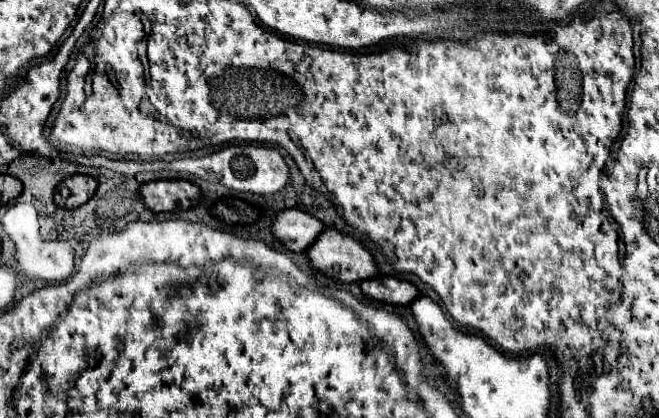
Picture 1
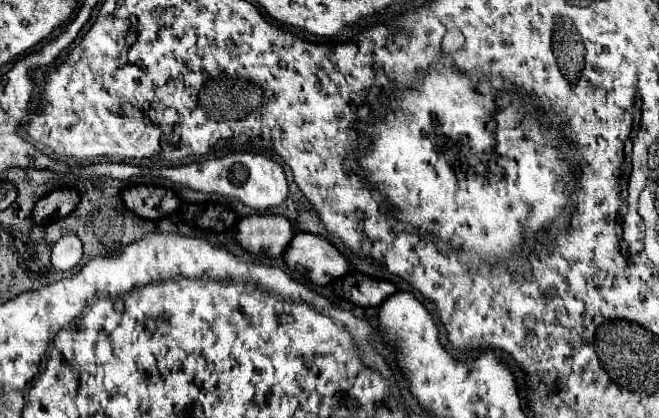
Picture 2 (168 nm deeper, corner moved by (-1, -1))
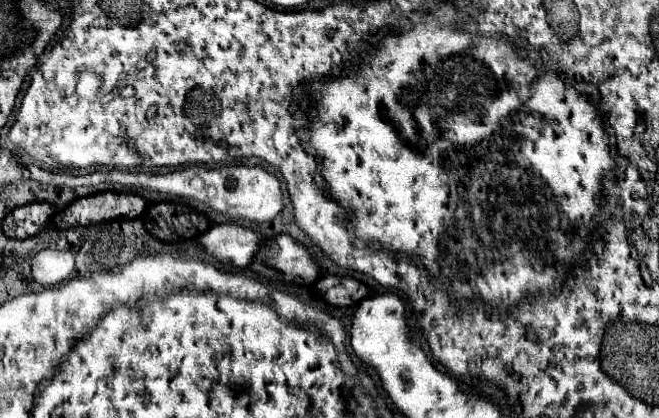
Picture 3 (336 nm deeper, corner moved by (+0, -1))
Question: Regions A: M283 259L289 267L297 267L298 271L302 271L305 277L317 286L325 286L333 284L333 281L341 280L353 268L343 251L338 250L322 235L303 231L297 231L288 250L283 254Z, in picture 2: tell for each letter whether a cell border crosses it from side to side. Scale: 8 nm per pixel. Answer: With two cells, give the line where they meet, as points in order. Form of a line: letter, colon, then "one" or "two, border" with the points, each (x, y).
A: one

